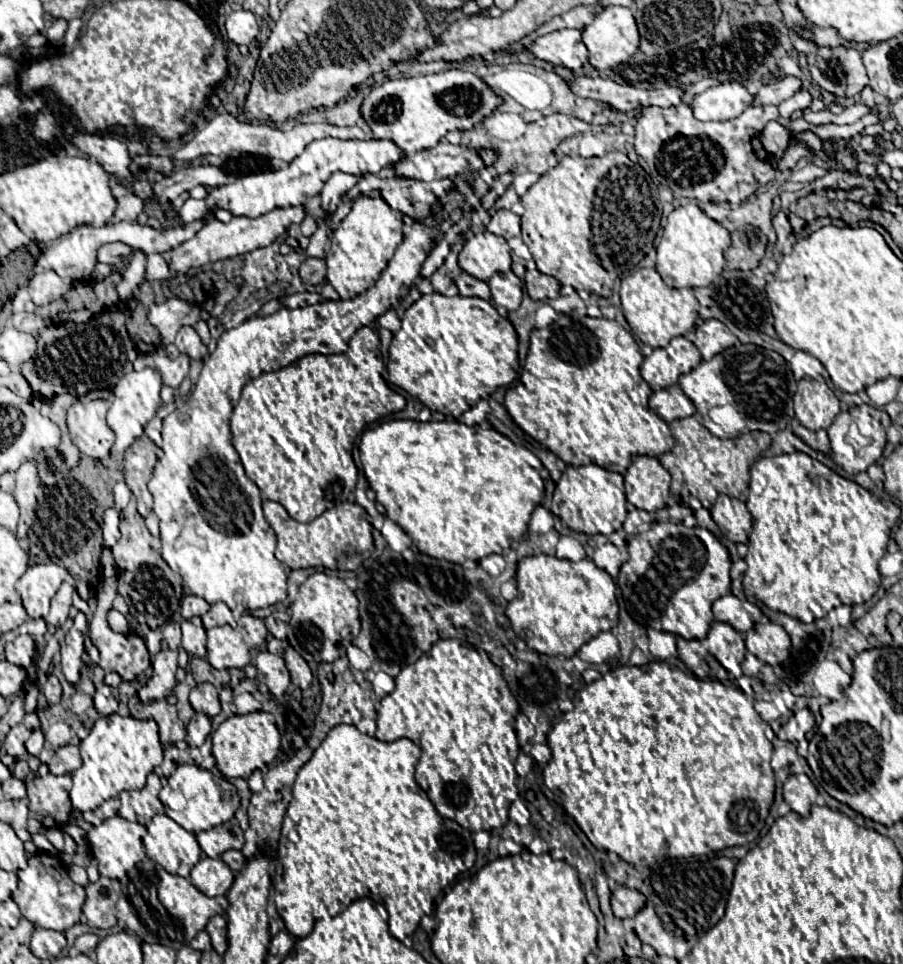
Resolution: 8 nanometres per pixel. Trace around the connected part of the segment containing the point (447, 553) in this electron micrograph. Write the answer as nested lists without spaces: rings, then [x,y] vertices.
[[[446,417],[441,422],[420,422],[415,420],[391,420],[379,424],[379,426],[373,426],[373,428],[367,428],[361,436],[361,442],[359,442],[359,452],[361,452],[361,464],[363,464],[363,472],[369,480],[369,486],[371,490],[377,494],[377,502],[383,504],[385,508],[385,514],[395,522],[399,524],[413,540],[413,544],[419,548],[419,552],[431,556],[431,558],[439,558],[439,560],[447,560],[447,562],[453,562],[453,564],[463,564],[465,560],[481,560],[489,554],[501,554],[505,556],[509,550],[511,550],[511,544],[521,540],[521,536],[527,532],[527,526],[529,526],[529,518],[531,518],[531,512],[535,510],[537,504],[541,504],[543,500],[543,478],[540,476],[543,465],[541,460],[529,452],[527,448],[523,446],[517,446],[513,444],[507,436],[499,434],[497,430],[493,428],[481,428],[481,426],[467,426],[455,418]]]

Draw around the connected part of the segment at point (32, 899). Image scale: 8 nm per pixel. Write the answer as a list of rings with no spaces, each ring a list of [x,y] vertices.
[[[35,854],[29,858],[29,868],[19,872],[19,888],[13,894],[13,900],[21,908],[21,914],[35,926],[65,932],[79,922],[85,896],[85,888],[69,878],[67,866],[59,856]]]

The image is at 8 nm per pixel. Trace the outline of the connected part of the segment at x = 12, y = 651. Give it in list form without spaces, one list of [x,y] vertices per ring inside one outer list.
[[[19,634],[17,638],[5,644],[5,658],[15,666],[35,672],[33,656],[35,656],[35,642],[29,634]]]

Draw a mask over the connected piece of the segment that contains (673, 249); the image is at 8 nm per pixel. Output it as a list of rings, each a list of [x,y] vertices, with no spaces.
[[[697,204],[679,206],[669,214],[661,242],[657,246],[657,272],[661,272],[661,278],[665,284],[669,284],[669,288],[709,286],[725,268],[723,252],[729,248],[729,244],[729,232],[701,212]]]

